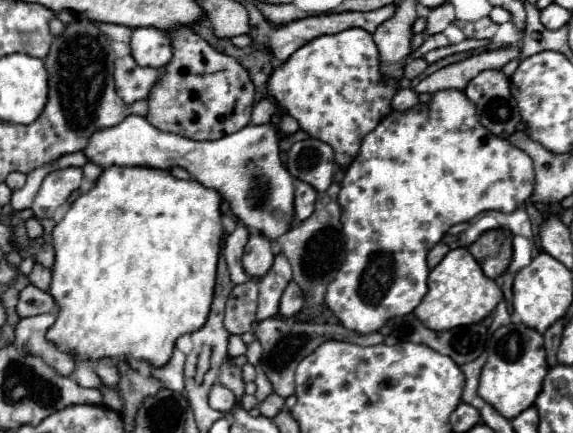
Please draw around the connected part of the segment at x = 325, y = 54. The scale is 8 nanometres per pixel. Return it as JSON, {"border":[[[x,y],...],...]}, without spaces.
{"border":[[[359,27],[341,31],[337,35],[321,35],[301,49],[297,49],[267,81],[267,91],[273,95],[291,117],[295,117],[305,133],[327,143],[335,151],[335,163],[347,169],[355,155],[359,153],[363,137],[373,131],[383,117],[391,113],[391,99],[395,91],[403,89],[399,83],[379,83],[379,51],[375,51],[375,41],[369,31]]]}

